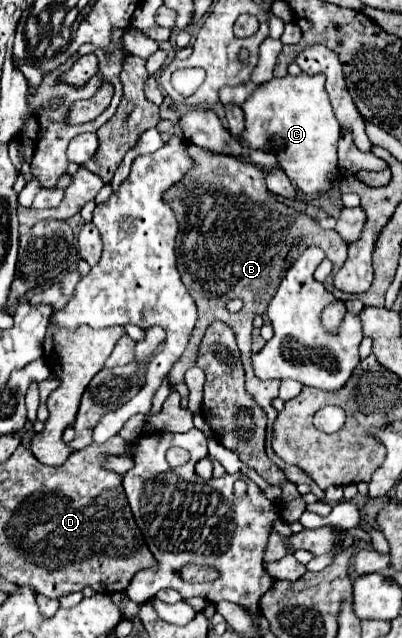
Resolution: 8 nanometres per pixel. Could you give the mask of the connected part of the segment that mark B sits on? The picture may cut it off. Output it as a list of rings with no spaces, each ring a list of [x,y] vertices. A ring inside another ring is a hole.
[[[191,145],[189,155],[195,159],[195,169],[189,171],[185,181],[165,199],[173,203],[177,221],[181,225],[181,239],[177,239],[177,269],[181,271],[183,283],[193,295],[197,309],[199,309],[199,319],[193,329],[191,341],[181,355],[181,359],[175,363],[173,371],[169,373],[169,383],[183,383],[183,375],[189,367],[195,365],[197,361],[197,349],[199,343],[207,331],[207,327],[221,319],[229,327],[233,327],[237,345],[241,351],[241,361],[245,369],[245,387],[257,403],[265,409],[267,413],[267,432],[266,432],[266,453],[267,457],[283,469],[285,477],[299,485],[299,483],[309,483],[313,487],[313,493],[319,497],[323,493],[317,485],[313,485],[313,479],[305,475],[299,467],[285,465],[272,449],[273,424],[279,415],[273,409],[271,401],[277,397],[279,391],[279,381],[261,381],[253,373],[251,365],[251,329],[253,329],[253,319],[255,315],[261,315],[265,307],[269,305],[271,297],[275,295],[281,279],[283,279],[283,261],[293,261],[293,257],[299,257],[305,247],[311,243],[321,243],[321,249],[325,251],[327,259],[333,261],[333,275],[343,267],[345,257],[347,257],[347,243],[337,231],[327,231],[323,229],[317,221],[313,221],[307,213],[295,211],[293,207],[281,203],[275,195],[271,195],[265,187],[263,181],[263,171],[255,167],[253,163],[239,161],[237,157],[229,155],[219,155],[205,151],[197,145]],[[229,299],[241,299],[243,309],[239,313],[229,313],[227,311],[227,301]]]

